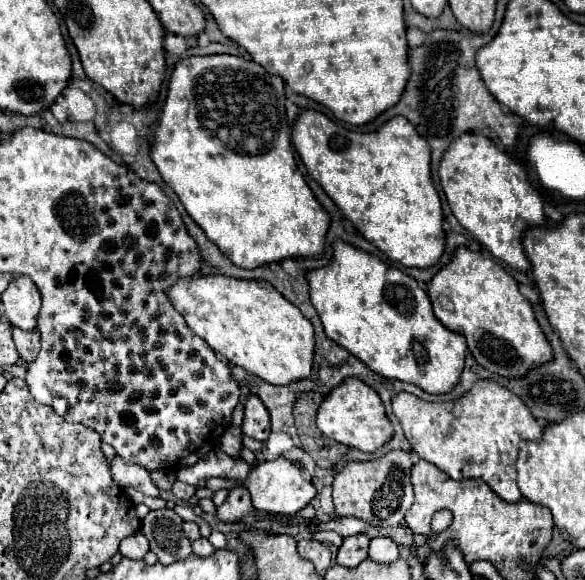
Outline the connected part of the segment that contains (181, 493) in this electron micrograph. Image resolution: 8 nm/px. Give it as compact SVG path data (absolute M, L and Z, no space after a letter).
M174 482L174 486L172 486L172 492L174 492L174 496L176 496L176 500L188 500L188 498L192 498L194 496L194 492L196 492L196 488L194 486L188 486L188 484L184 484L184 482Z

